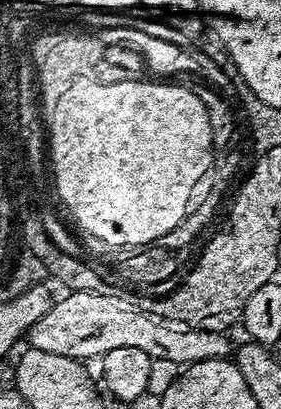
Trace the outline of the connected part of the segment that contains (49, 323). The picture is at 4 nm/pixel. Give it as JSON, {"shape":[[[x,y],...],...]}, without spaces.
{"shape":[[[75,290],[64,295],[66,298],[58,297],[54,301],[50,310],[46,315],[43,315],[41,319],[28,330],[27,341],[28,345],[34,350],[42,350],[43,352],[55,352],[55,356],[67,356],[68,358],[76,358],[78,360],[86,360],[85,358],[93,358],[93,360],[99,360],[107,352],[112,352],[114,348],[140,348],[141,351],[147,352],[149,358],[158,358],[159,360],[175,360],[179,364],[192,364],[194,362],[202,362],[203,360],[211,360],[212,358],[229,358],[231,354],[231,348],[229,352],[229,334],[219,330],[200,330],[194,326],[188,324],[182,324],[180,322],[170,322],[167,318],[160,318],[157,314],[150,314],[148,309],[141,308],[136,310],[133,306],[128,306],[128,301],[116,298],[115,296],[107,296],[106,294],[100,294],[99,292],[83,292],[82,290]]]}

